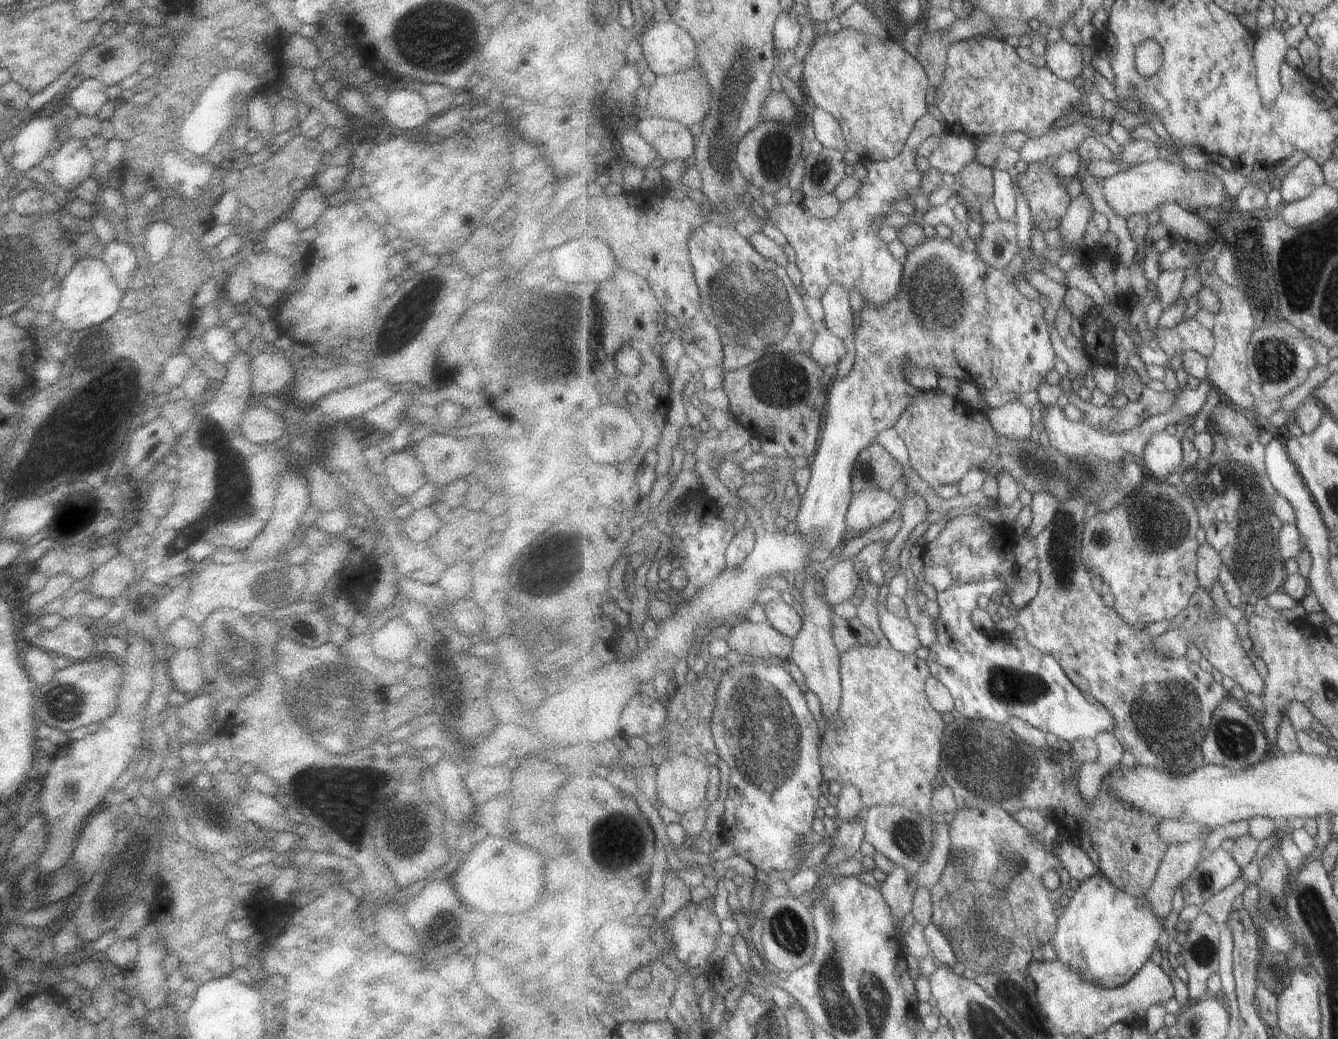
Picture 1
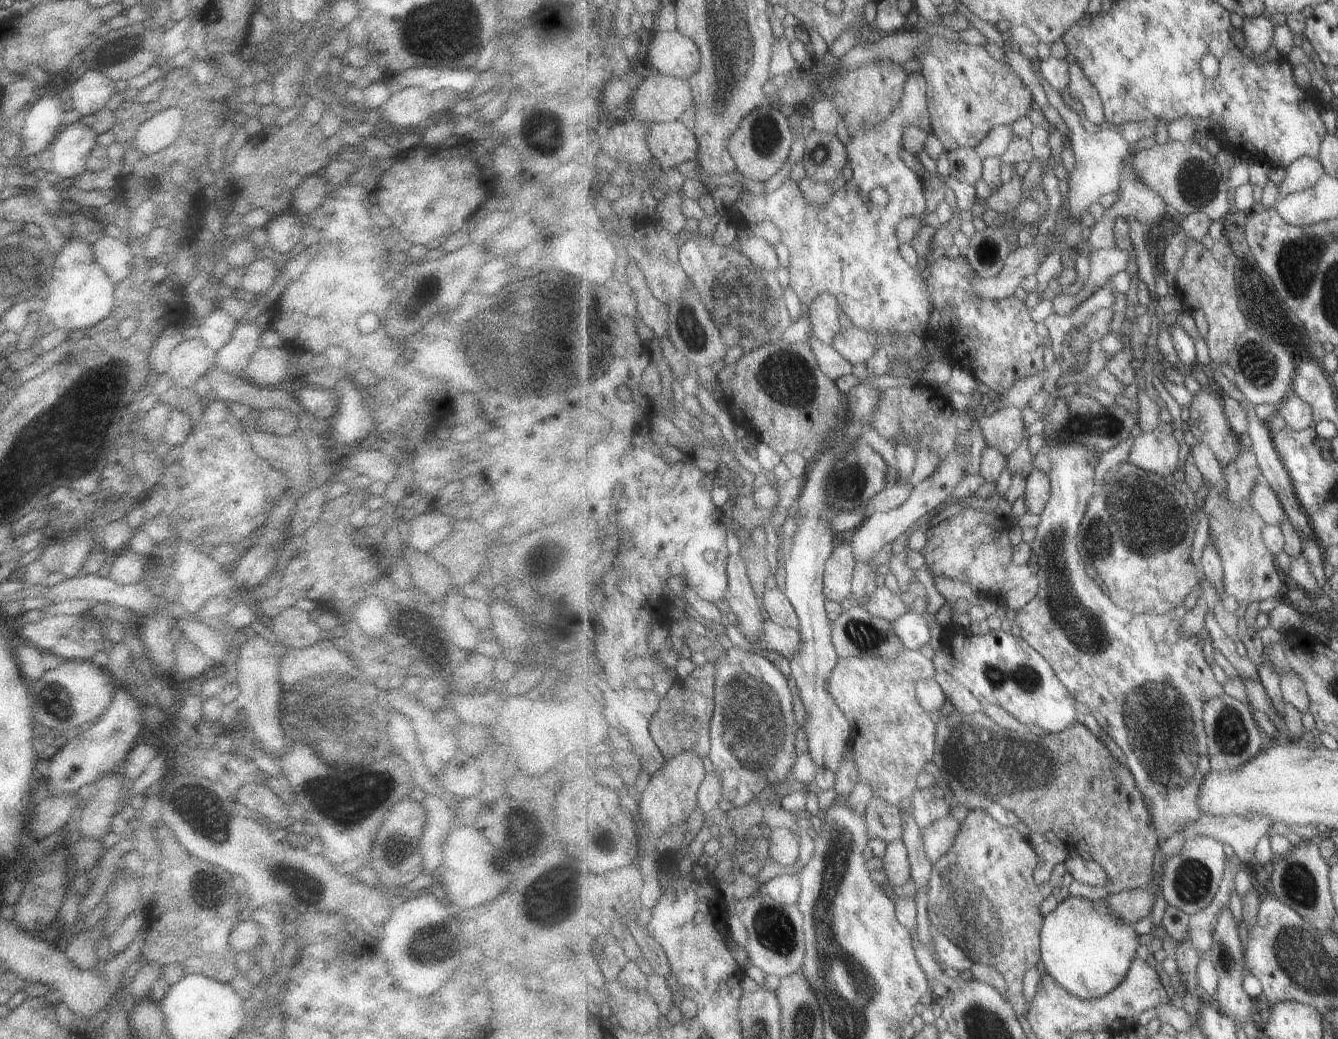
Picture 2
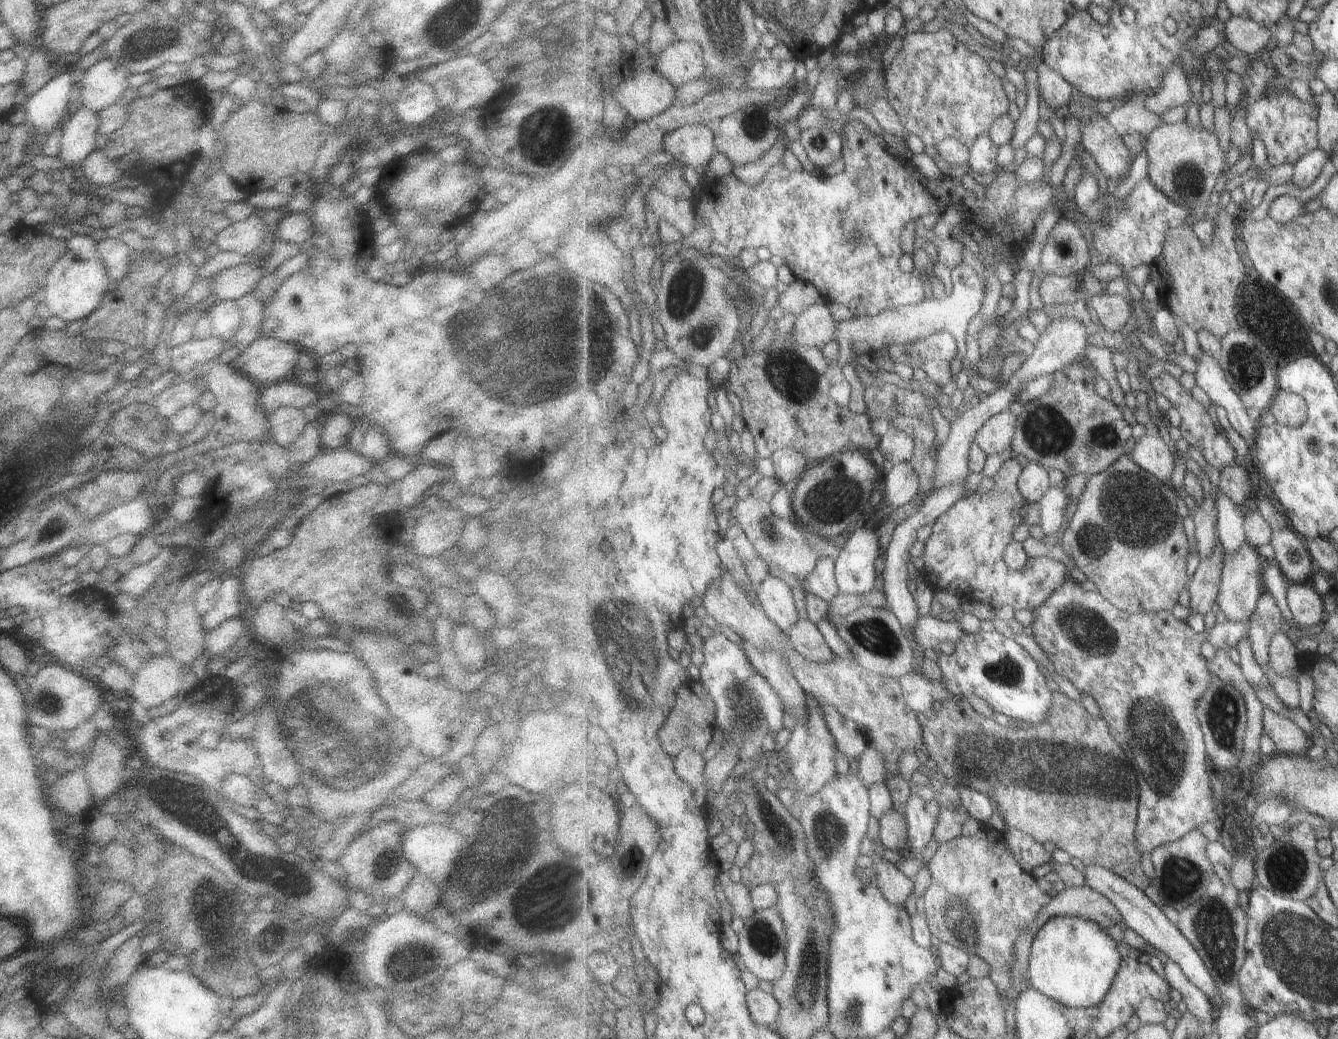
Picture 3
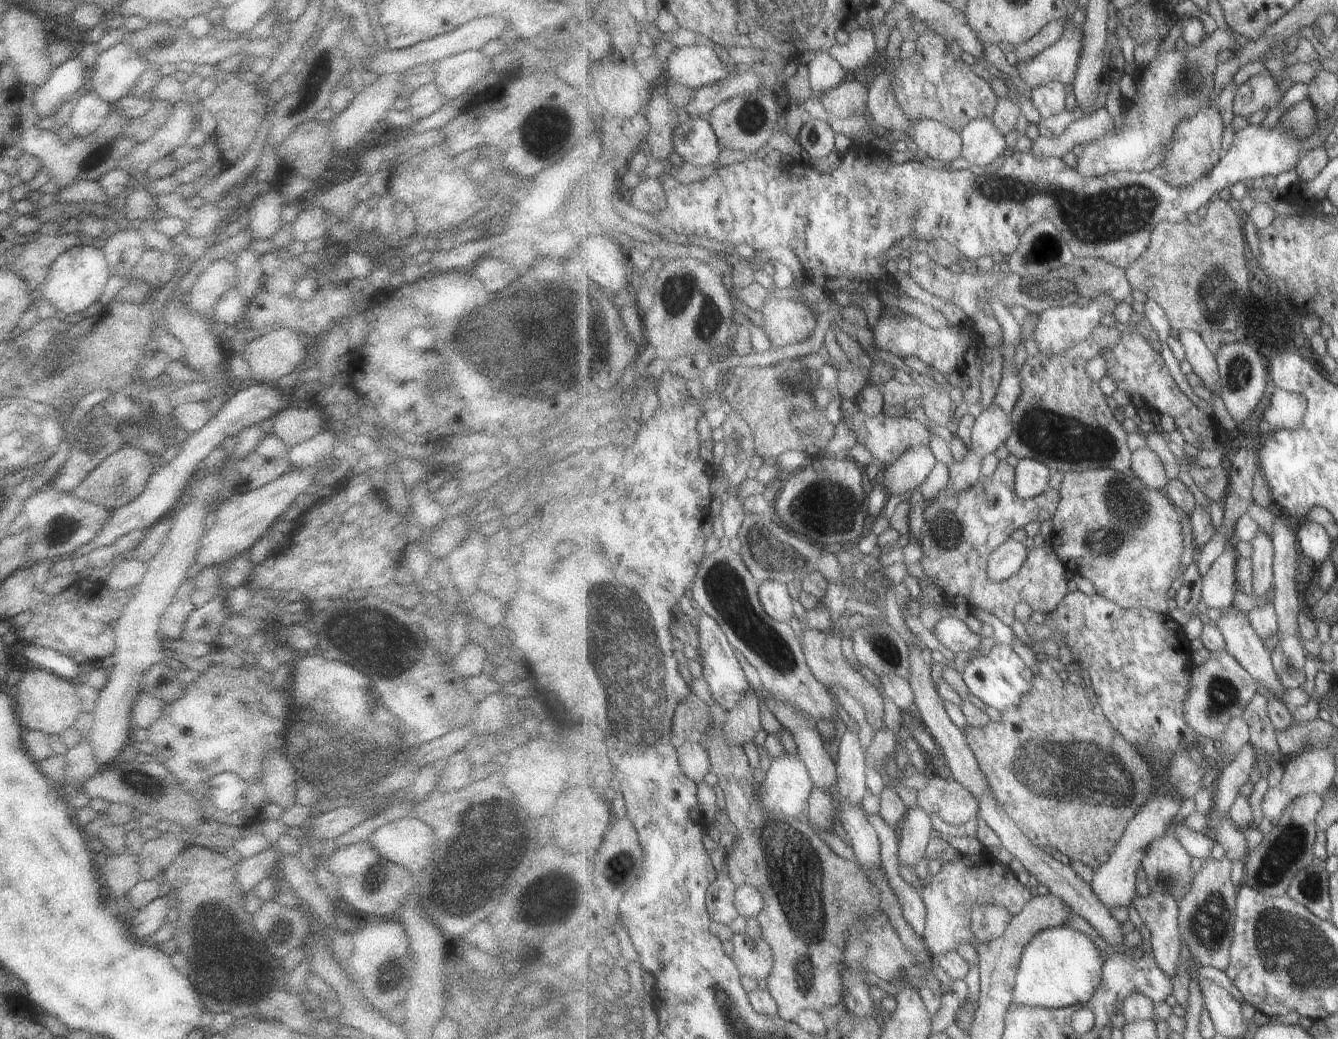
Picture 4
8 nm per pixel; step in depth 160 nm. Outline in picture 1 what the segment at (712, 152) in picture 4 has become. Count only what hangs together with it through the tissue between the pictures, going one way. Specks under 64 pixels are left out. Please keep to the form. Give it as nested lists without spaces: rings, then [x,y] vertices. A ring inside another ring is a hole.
[[[644,115],[634,122],[635,128],[665,161],[686,159],[694,154],[696,138],[681,121]]]

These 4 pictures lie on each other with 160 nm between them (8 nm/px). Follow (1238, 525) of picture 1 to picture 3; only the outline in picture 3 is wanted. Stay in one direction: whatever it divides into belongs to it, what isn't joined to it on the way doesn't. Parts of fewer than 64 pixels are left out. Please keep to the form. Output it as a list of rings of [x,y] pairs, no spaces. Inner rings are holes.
[[[1245,541],[1245,544],[1235,550],[1232,555],[1227,555],[1225,552],[1217,604],[1230,622],[1243,623],[1251,620],[1259,599],[1267,592],[1263,582],[1263,568],[1266,562],[1249,541]]]

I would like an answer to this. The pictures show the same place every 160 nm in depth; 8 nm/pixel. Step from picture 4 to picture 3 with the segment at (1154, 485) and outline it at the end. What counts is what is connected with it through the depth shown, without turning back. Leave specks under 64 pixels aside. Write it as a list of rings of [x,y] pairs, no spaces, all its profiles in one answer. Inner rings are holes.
[[[1142,435],[1136,442],[1130,457],[1149,474],[1169,482],[1175,470],[1175,456],[1169,444],[1159,435]]]

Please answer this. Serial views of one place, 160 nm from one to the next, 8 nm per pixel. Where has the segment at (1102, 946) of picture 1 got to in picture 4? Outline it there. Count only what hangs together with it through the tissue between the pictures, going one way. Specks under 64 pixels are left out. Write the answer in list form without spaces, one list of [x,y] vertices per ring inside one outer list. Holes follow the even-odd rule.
[[[1066,924],[1048,928],[1037,935],[1022,954],[1012,1002],[1045,1008],[1088,1004],[1104,982],[1107,958],[1108,955],[1079,930]]]

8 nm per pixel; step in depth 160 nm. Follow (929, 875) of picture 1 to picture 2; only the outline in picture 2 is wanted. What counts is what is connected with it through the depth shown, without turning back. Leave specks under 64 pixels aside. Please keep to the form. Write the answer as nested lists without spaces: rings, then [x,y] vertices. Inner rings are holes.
[[[949,814],[931,823],[926,829],[920,829],[924,851],[932,866],[949,852],[960,826],[959,821]]]

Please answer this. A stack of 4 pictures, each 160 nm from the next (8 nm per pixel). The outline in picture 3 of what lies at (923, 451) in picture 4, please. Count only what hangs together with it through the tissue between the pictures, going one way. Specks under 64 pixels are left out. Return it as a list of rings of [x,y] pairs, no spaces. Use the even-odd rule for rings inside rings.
[[[910,461],[893,464],[881,479],[885,482],[884,494],[895,509],[913,500],[920,491],[920,476]]]

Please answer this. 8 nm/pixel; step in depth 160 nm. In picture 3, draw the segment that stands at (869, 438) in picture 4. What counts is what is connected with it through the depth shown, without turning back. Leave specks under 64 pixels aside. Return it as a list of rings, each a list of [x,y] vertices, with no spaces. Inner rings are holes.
[[[891,426],[885,434],[880,435],[877,446],[884,458],[895,465],[910,461],[915,448],[915,441],[909,433]]]

